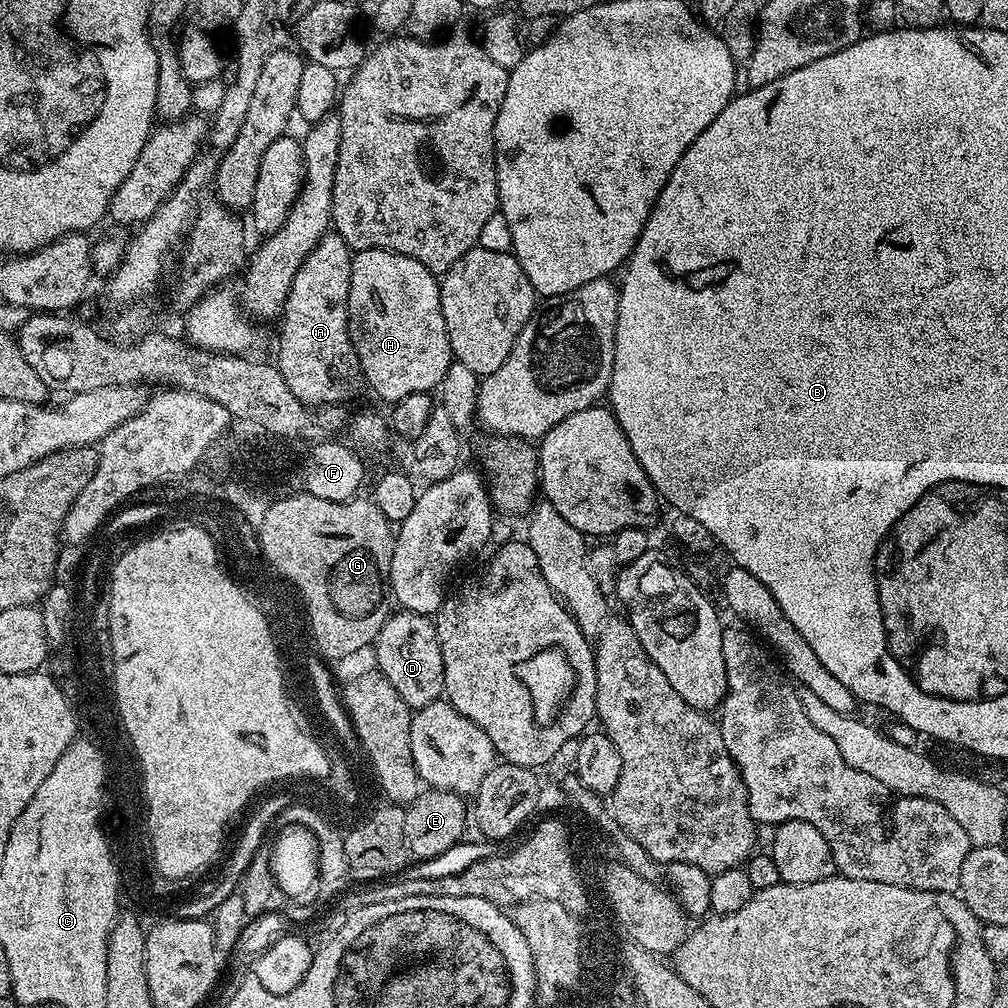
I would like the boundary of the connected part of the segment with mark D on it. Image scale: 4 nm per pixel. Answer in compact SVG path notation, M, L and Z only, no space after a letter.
M396 610L389 615L376 636L375 667L402 694L402 702L413 710L437 703L444 696L444 663L442 646L431 615Z

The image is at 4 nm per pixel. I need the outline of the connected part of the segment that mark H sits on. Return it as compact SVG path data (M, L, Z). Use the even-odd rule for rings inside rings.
M371 248L355 253L352 258L352 277L348 295L348 333L364 373L364 383L382 399L395 402L406 394L431 393L439 389L446 370L454 362L446 322L442 318L440 286L429 268L409 256Z

